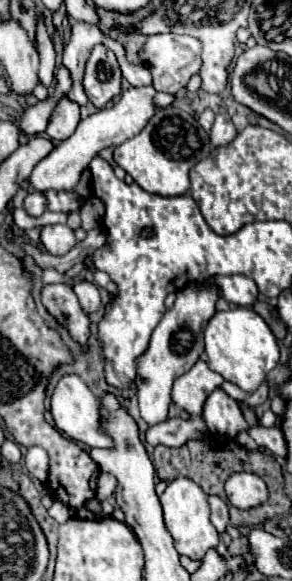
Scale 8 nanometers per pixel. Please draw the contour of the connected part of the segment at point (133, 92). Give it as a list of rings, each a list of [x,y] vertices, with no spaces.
[[[142,86],[142,88],[128,88],[122,92],[122,98],[112,106],[112,108],[102,108],[100,112],[88,116],[86,120],[80,120],[76,132],[66,140],[54,146],[54,150],[42,158],[36,168],[30,174],[30,184],[36,190],[74,190],[82,170],[90,164],[92,156],[96,156],[102,148],[108,146],[118,146],[122,142],[126,142],[128,138],[136,136],[146,122],[152,118],[152,114],[156,112],[156,106],[152,102],[152,96],[156,94],[156,90],[152,86]]]

